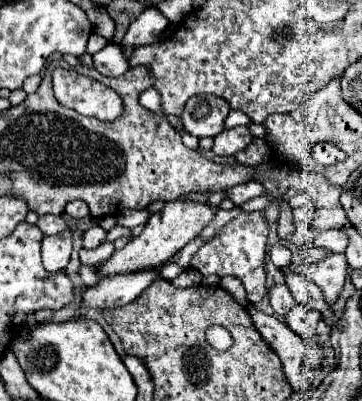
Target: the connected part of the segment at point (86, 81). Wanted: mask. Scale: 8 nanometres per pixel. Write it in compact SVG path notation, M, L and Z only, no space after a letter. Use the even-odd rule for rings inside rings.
M54 70L52 88L62 106L72 108L82 116L114 120L122 114L122 99L116 92L74 70Z

